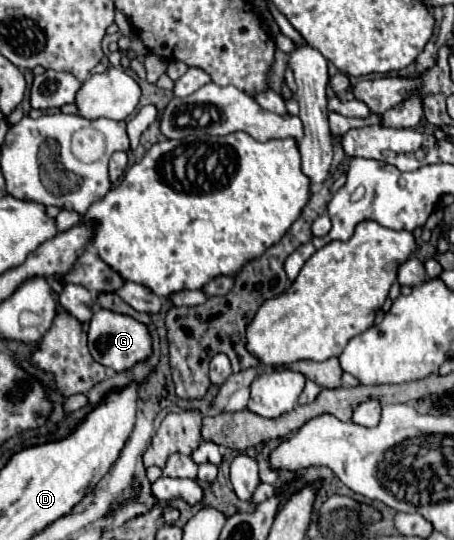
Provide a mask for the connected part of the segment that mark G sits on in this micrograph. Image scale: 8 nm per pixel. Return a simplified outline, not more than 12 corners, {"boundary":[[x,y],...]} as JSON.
{"boundary":[[97,309],[89,351],[121,373],[153,353],[149,327]]}

